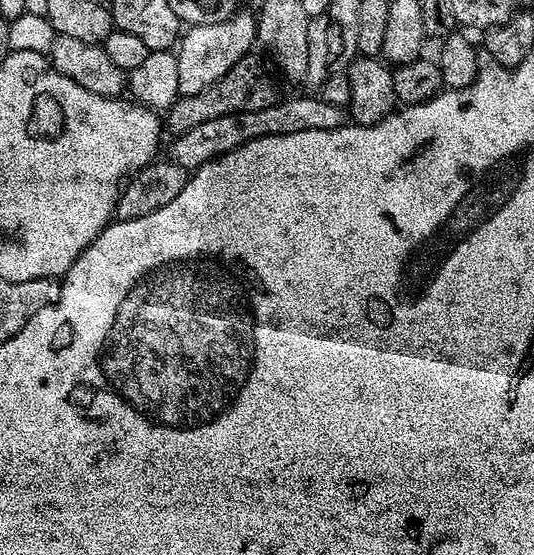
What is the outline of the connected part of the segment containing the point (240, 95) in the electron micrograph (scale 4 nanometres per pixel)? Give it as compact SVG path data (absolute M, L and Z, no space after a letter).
M246 59L240 61L234 69L230 69L225 77L221 77L211 87L207 87L199 95L194 97L184 96L181 102L174 107L167 117L167 125L174 130L174 134L186 133L189 129L196 129L205 121L216 117L227 117L231 113L246 113L256 109L266 109L278 104L277 81L269 74L269 69L261 61Z

